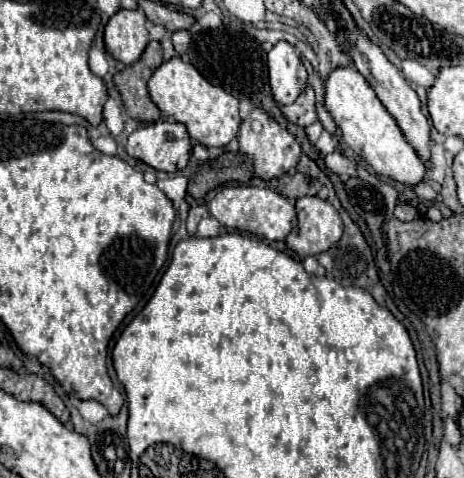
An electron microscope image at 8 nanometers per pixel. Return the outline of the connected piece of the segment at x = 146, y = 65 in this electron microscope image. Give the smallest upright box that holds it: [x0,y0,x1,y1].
[113,41,163,123]

